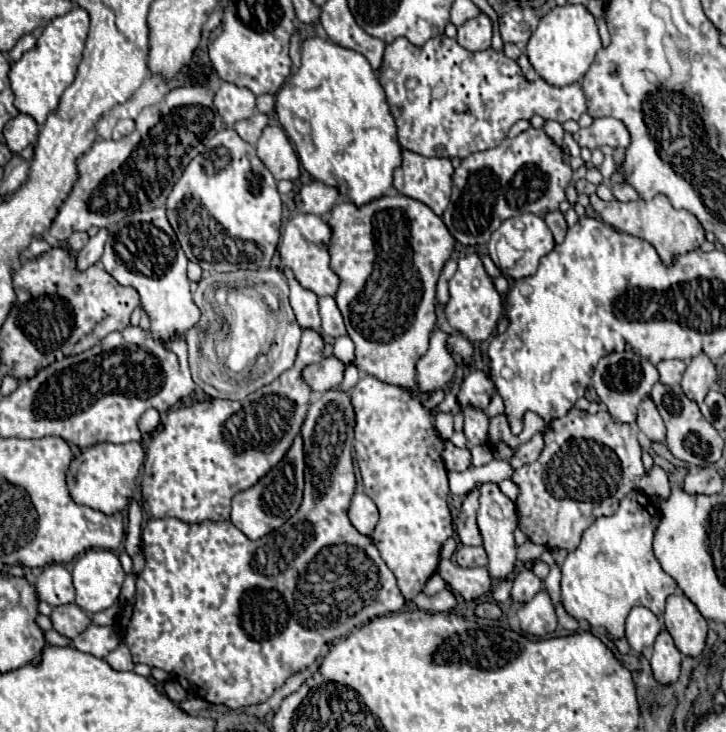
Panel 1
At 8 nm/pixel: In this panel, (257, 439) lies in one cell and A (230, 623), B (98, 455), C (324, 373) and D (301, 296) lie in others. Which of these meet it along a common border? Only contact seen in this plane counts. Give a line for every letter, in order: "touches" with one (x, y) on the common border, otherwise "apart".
A: touches (186, 521)
B: touches (143, 462)
C: touches (304, 368)
D: touches (312, 329)

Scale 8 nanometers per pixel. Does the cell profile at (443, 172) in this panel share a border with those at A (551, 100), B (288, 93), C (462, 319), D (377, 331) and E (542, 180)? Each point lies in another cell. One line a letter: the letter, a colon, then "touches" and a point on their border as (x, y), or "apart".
A: touches (425, 155)
B: touches (395, 169)
C: apart
D: touches (418, 201)
E: touches (451, 193)

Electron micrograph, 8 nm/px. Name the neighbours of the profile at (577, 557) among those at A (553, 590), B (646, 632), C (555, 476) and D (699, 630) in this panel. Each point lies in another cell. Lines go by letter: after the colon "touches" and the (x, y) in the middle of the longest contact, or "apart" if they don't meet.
A: touches (559, 584)
B: touches (635, 607)
C: touches (601, 517)
D: touches (666, 602)

